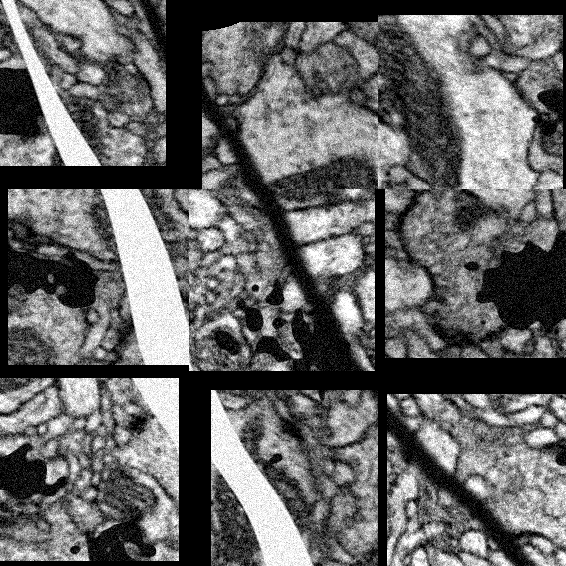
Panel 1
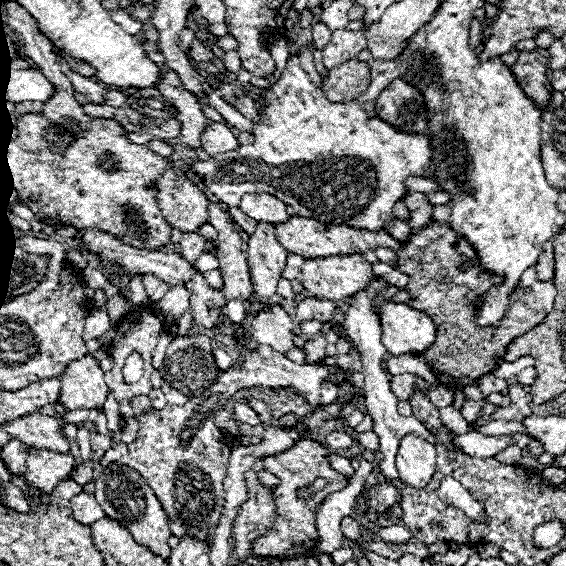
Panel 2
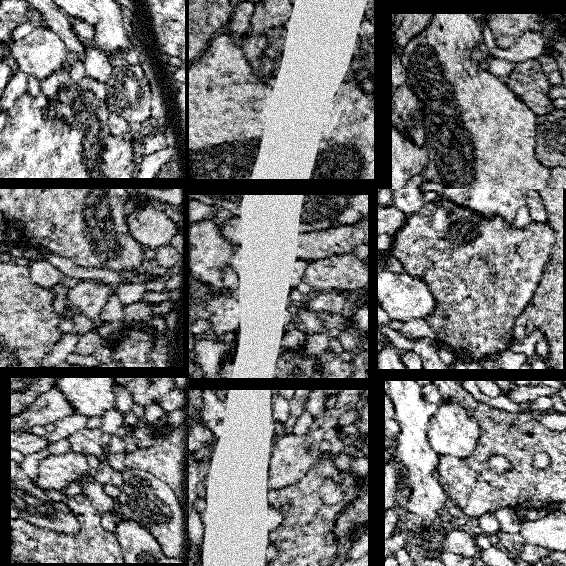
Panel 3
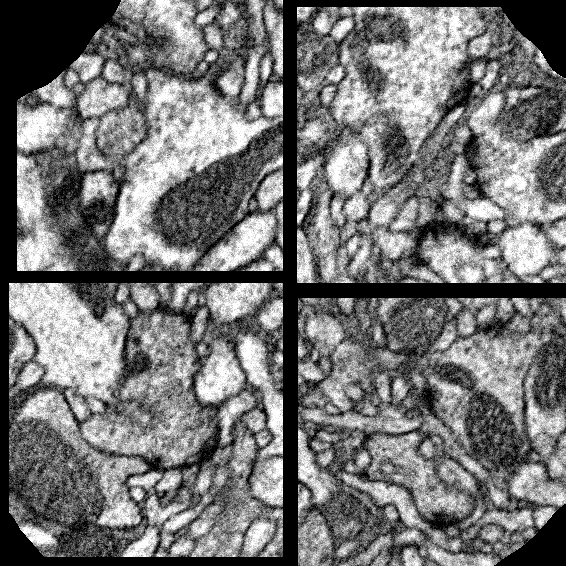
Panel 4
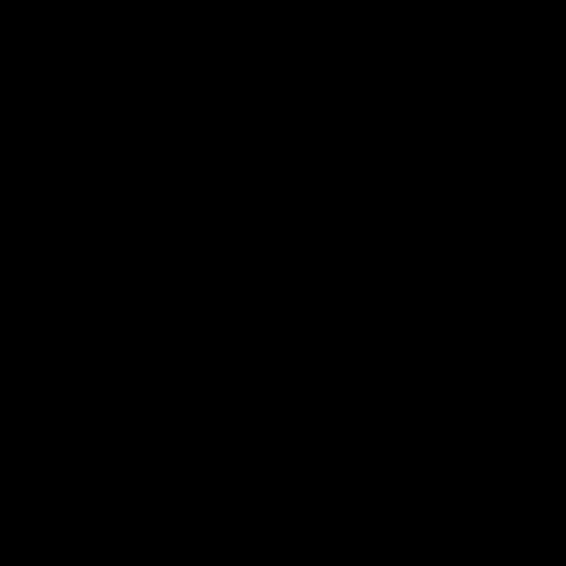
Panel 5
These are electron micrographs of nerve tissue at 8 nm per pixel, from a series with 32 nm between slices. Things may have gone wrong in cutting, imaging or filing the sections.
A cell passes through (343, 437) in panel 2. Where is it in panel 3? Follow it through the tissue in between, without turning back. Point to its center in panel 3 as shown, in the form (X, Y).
(331, 444)

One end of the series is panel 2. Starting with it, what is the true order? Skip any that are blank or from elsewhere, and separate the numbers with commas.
2, 4, 1, 3

